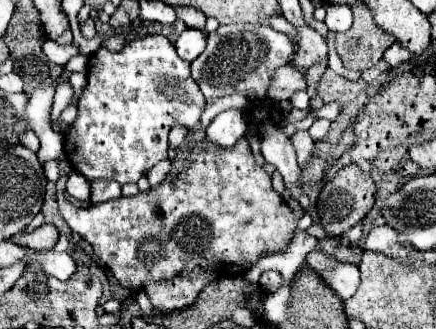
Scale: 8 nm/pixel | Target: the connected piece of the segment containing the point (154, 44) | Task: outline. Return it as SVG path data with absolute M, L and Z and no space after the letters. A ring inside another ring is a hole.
M154 34L132 40L120 52L98 48L88 60L88 84L78 100L78 116L66 134L64 152L76 172L92 180L138 182L156 162L168 158L168 132L174 126L194 130L204 110L204 94L190 76L190 64L176 54L166 36Z

